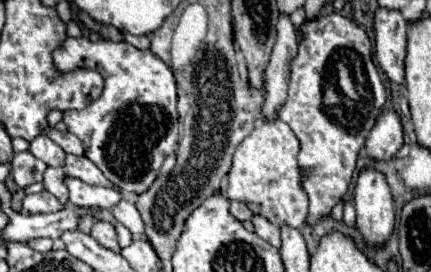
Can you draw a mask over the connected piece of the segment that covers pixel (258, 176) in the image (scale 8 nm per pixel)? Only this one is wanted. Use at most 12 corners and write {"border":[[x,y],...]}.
{"border":[[262,120],[234,152],[226,196],[302,228],[298,138]]}

